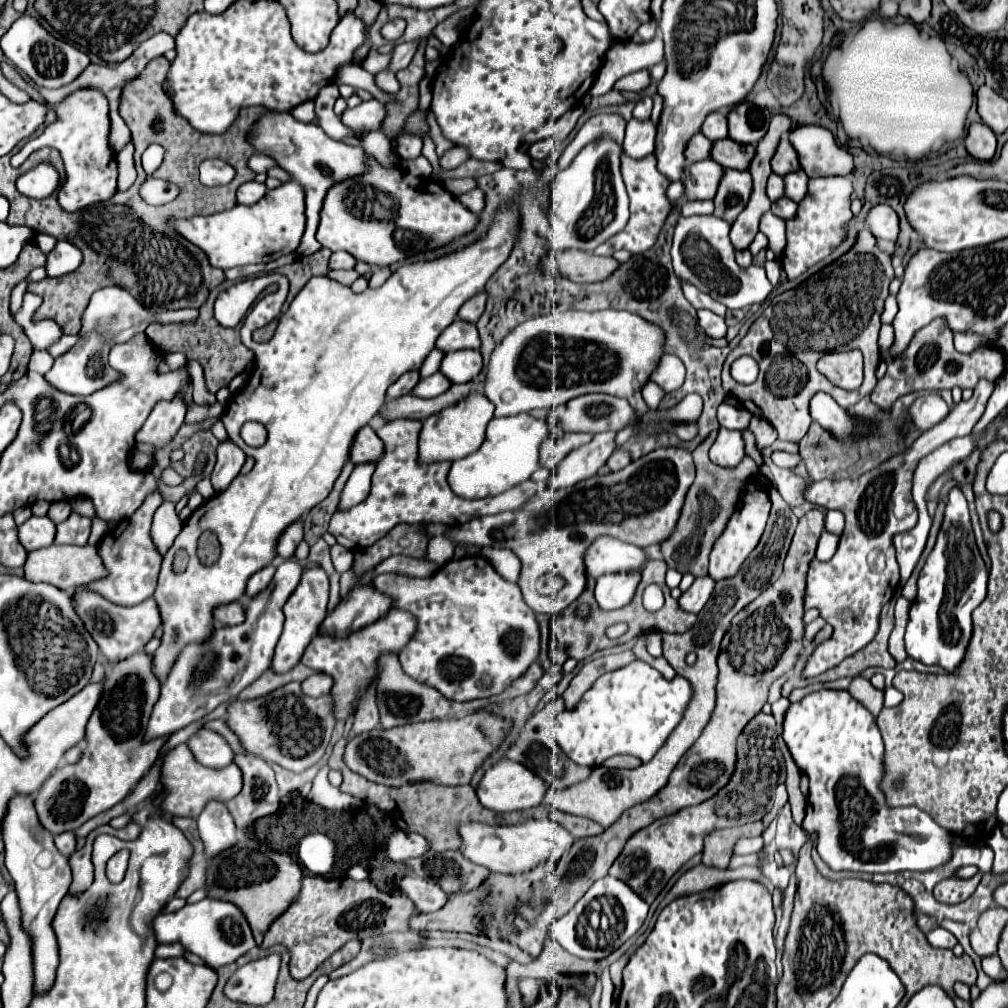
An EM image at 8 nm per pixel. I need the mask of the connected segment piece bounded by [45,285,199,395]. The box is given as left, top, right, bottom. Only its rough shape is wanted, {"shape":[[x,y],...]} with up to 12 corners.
{"shape":[[99,289],[81,343],[45,381],[91,395],[121,379],[107,353],[149,323],[195,323],[199,309],[149,313],[125,289]]}

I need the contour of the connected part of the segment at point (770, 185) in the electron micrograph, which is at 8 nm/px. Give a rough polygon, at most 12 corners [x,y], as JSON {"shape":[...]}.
{"shape":[[771,173],[767,195],[773,203],[785,195],[783,177]]}

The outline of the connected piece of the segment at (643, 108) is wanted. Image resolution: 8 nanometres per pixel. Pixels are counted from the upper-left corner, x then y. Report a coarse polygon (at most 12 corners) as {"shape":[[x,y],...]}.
{"shape":[[641,97],[633,109],[635,119],[649,119],[653,99]]}

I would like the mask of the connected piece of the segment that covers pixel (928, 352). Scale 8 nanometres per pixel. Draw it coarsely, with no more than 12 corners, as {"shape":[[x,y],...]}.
{"shape":[[935,319],[879,379],[889,407],[921,389],[973,389],[1005,373],[997,347],[959,353]]}

